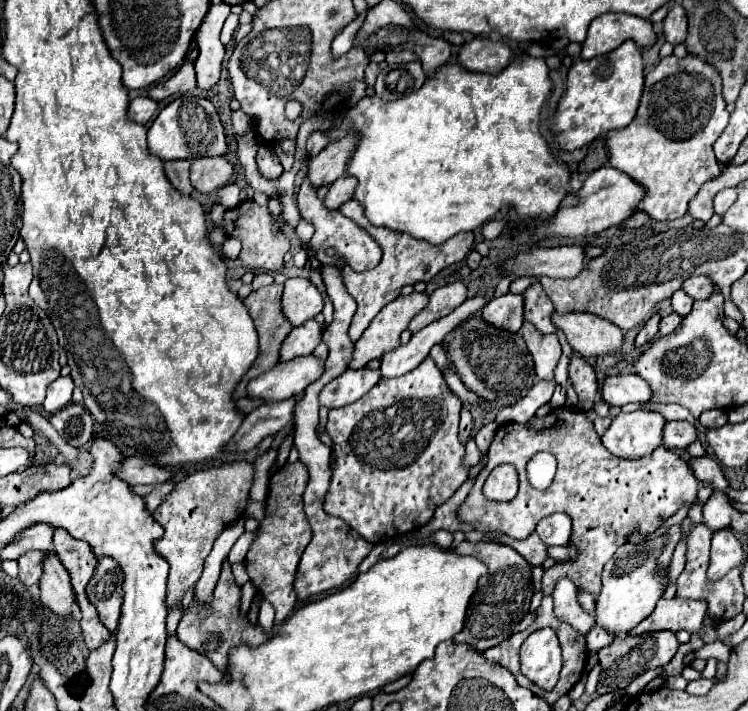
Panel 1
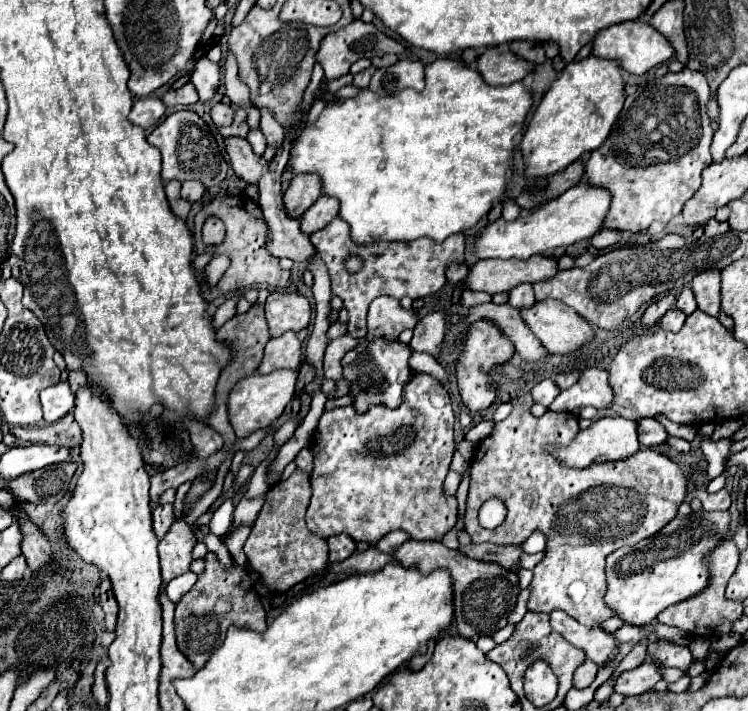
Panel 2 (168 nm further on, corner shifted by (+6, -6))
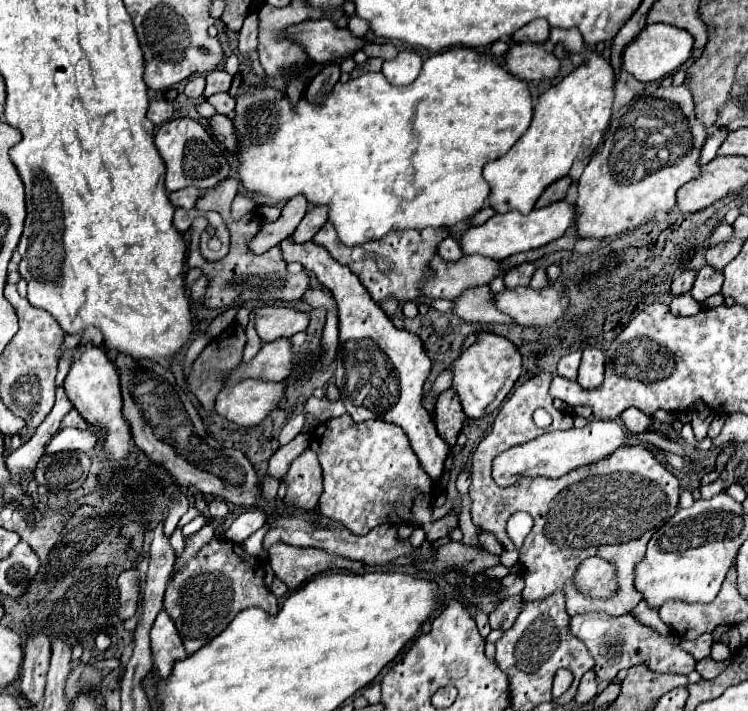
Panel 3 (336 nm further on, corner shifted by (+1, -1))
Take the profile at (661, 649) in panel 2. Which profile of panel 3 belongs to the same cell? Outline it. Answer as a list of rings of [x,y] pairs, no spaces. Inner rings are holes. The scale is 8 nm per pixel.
[[[705,633],[705,635],[697,637],[695,641],[681,641],[681,645],[683,645],[683,649],[687,649],[687,653],[691,653],[695,657],[695,661],[701,661],[709,655],[713,641],[715,639],[709,633]]]

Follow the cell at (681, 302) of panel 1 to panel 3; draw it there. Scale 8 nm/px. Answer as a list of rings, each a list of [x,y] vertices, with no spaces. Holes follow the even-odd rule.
[[[705,265],[697,277],[695,277],[695,283],[693,283],[693,289],[691,289],[691,295],[697,303],[703,303],[707,297],[715,295],[721,291],[721,285],[723,285],[723,275],[721,271],[715,271],[711,269],[709,265]]]

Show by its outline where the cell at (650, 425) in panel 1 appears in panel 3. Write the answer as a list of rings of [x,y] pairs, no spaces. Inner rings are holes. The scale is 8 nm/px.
[[[593,419],[589,421],[585,427],[577,429],[569,429],[569,431],[551,431],[551,433],[543,433],[541,437],[525,443],[525,445],[517,445],[511,447],[509,451],[501,453],[499,457],[495,457],[493,461],[493,479],[497,485],[507,487],[511,483],[515,483],[519,477],[529,475],[529,477],[561,477],[577,467],[583,465],[591,465],[595,461],[607,459],[609,453],[615,453],[619,447],[625,445],[627,441],[627,431],[623,429],[619,419],[613,421],[603,421],[603,419]]]

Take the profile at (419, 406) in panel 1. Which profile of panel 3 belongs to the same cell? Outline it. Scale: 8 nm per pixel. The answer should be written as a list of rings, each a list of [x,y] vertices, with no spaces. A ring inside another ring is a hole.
[[[341,415],[335,419],[329,419],[321,425],[317,425],[313,433],[313,443],[309,445],[323,467],[323,495],[319,499],[319,509],[325,517],[333,521],[341,521],[351,533],[355,535],[367,535],[371,529],[379,525],[417,525],[427,533],[427,541],[437,541],[441,537],[447,537],[453,529],[457,529],[457,513],[449,511],[445,517],[433,521],[433,503],[435,503],[435,483],[431,477],[427,477],[425,469],[419,465],[419,459],[415,457],[409,437],[399,429],[395,423],[387,423],[383,419],[371,419],[363,423],[351,421],[351,417]]]

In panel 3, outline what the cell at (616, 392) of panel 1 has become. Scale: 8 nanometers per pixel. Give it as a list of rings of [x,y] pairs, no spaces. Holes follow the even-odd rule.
[[[587,347],[583,351],[583,359],[581,359],[581,365],[579,365],[577,383],[583,389],[597,389],[597,385],[603,383],[603,373],[605,373],[603,351],[599,351],[595,347]]]

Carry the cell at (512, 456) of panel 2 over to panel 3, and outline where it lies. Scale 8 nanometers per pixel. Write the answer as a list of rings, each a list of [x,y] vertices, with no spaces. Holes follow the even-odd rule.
[[[539,373],[525,381],[521,387],[517,387],[499,409],[491,431],[477,445],[471,463],[471,517],[477,527],[493,533],[507,551],[513,549],[513,541],[505,531],[507,519],[517,511],[525,511],[533,517],[535,525],[531,533],[525,537],[519,557],[519,561],[525,567],[521,571],[525,579],[525,601],[541,601],[547,599],[551,593],[561,591],[565,593],[565,605],[569,616],[599,612],[619,617],[629,613],[641,601],[641,595],[633,587],[633,567],[637,561],[643,559],[645,545],[655,533],[655,529],[659,529],[665,521],[669,521],[675,515],[681,493],[679,479],[653,455],[649,447],[633,445],[619,449],[603,461],[569,471],[559,479],[521,477],[521,481],[515,481],[515,485],[507,489],[495,485],[491,477],[493,457],[515,445],[533,441],[545,431],[573,427],[573,415],[561,413],[553,407],[549,383],[551,375]],[[537,407],[543,407],[547,413],[551,413],[553,423],[549,425],[549,429],[535,427],[531,415]],[[563,489],[567,489],[567,495],[559,495]],[[589,557],[601,557],[615,567],[617,591],[613,597],[597,599],[577,589],[575,573],[579,565]]]

